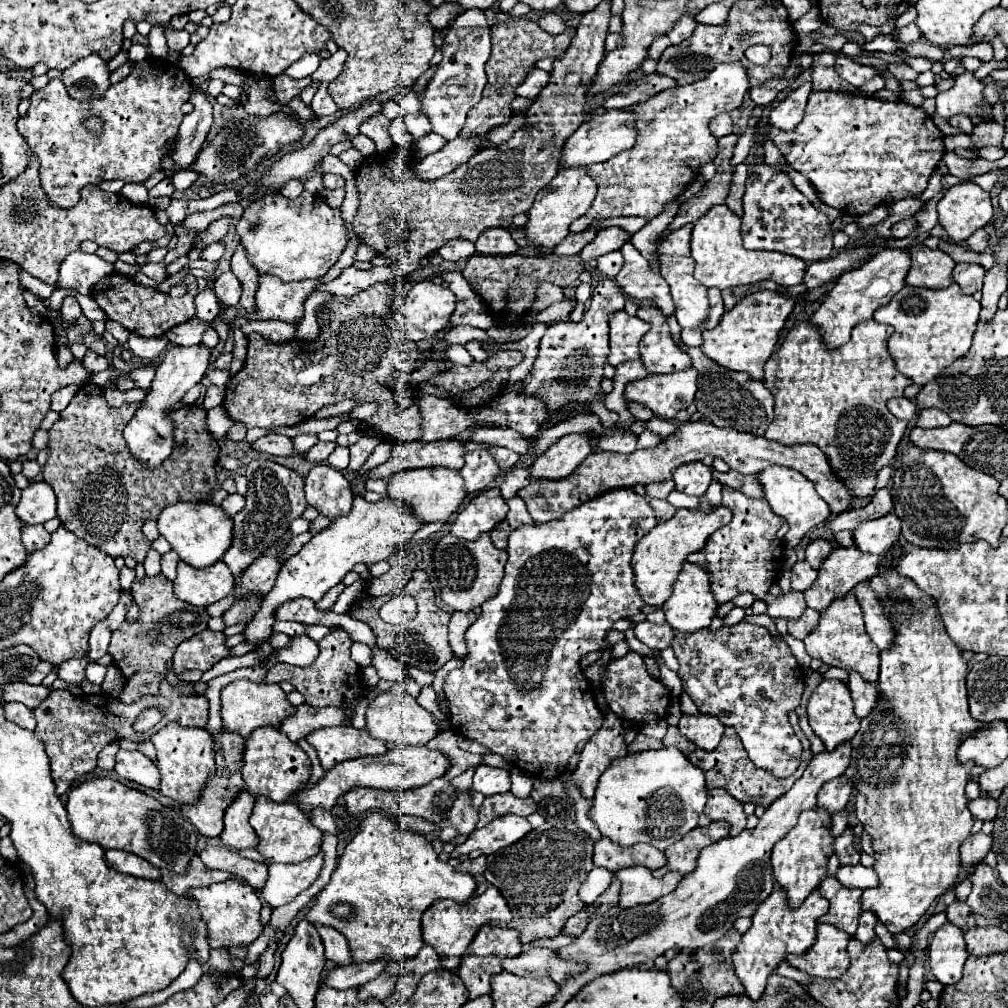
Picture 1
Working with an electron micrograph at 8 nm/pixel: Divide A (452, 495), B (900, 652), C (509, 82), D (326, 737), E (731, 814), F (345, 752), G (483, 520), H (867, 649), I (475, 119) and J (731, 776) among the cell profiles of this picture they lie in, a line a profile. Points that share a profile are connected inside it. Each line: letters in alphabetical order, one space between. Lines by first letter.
A
B
C I
D F
E
G
H
J

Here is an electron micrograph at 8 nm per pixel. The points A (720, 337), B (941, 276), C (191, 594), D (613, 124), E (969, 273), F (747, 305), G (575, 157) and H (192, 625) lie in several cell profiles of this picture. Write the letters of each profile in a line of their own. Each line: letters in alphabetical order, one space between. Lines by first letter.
A F
B
C
D G
E
H

